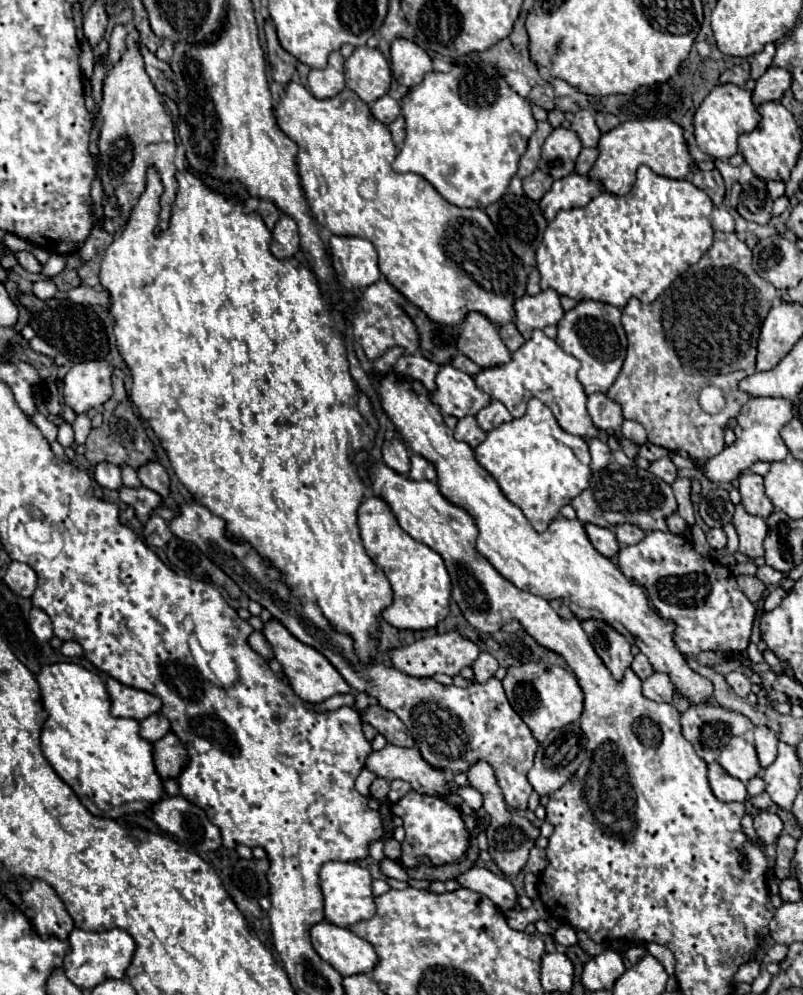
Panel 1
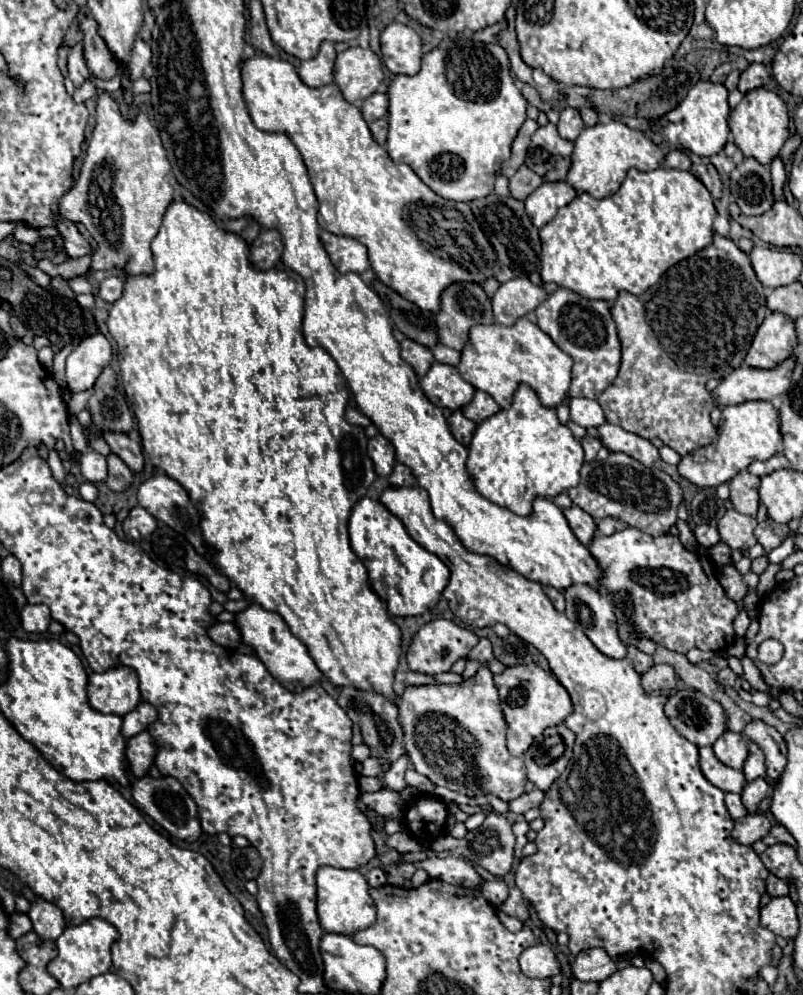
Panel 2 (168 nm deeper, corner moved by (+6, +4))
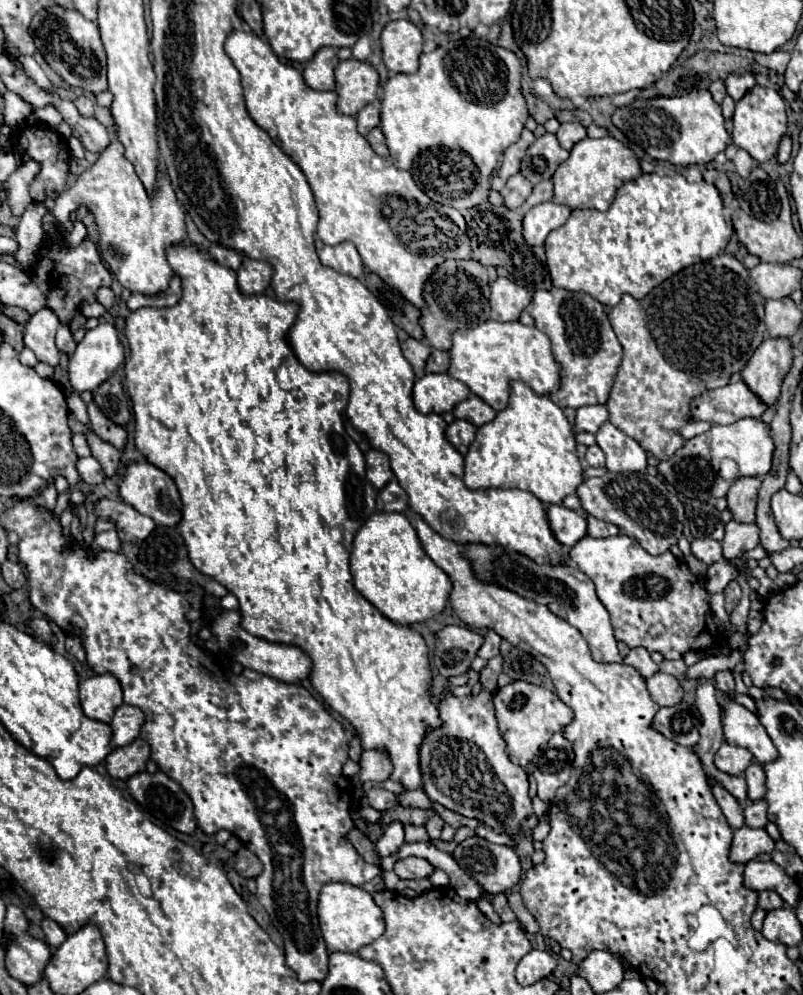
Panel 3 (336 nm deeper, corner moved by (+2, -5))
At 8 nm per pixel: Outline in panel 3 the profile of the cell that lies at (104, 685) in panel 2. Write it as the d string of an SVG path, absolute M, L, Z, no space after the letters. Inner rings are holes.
M104 673L80 681L80 705L86 717L110 723L116 707L122 705L122 687L118 679Z

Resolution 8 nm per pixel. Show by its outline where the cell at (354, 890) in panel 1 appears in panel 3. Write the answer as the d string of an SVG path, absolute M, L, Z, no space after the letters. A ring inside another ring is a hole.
M328 883L320 889L318 923L320 923L320 931L330 953L334 951L356 953L360 947L370 945L384 933L382 911L374 903L372 895L366 893L362 887L354 887L346 883Z

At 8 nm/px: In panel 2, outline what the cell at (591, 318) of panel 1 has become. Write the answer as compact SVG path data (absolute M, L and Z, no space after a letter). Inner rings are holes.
M558 288L550 294L538 308L538 326L546 332L560 350L572 356L572 384L568 396L598 398L616 378L620 368L620 340L616 334L616 324L610 316L610 306L606 300L588 300L572 290Z

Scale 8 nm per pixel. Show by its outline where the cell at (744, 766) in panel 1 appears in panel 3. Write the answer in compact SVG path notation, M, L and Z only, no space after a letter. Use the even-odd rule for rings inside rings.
M722 743L722 747L714 755L714 765L728 775L744 775L746 767L752 763L752 753L744 747Z

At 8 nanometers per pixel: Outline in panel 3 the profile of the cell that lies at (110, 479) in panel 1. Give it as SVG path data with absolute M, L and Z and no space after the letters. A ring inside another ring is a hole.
M80 457L76 463L76 471L88 485L98 485L104 481L104 471L94 457Z

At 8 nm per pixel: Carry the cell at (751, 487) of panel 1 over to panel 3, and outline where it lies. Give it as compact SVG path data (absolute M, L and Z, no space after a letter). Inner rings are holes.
M738 477L730 487L726 499L728 509L738 523L754 523L756 519L756 495L760 489L758 477Z

